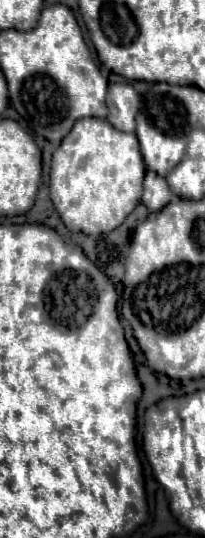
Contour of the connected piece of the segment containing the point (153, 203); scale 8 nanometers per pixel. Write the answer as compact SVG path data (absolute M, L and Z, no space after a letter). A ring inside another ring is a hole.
M146 172L146 178L144 178L144 196L142 196L142 202L148 206L150 212L156 212L160 208L164 208L170 200L170 188L168 188L168 182L158 176L156 172Z

